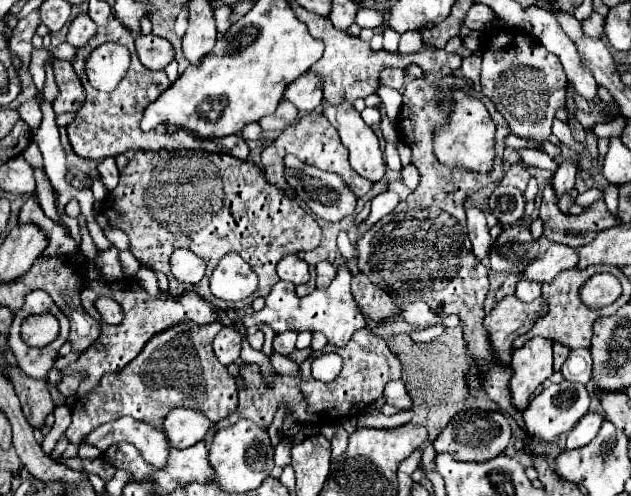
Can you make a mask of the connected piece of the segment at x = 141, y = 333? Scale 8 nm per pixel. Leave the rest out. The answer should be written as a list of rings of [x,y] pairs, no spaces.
[[[99,283],[97,287],[85,287],[83,293],[81,293],[81,301],[83,301],[83,309],[95,317],[95,299],[105,295],[105,297],[115,297],[119,301],[119,305],[123,307],[123,313],[125,313],[125,319],[123,323],[119,325],[103,325],[101,327],[101,335],[97,337],[97,341],[85,349],[77,361],[69,363],[67,367],[61,369],[63,375],[73,375],[73,373],[79,373],[83,377],[81,385],[79,385],[79,391],[77,391],[77,397],[83,397],[87,395],[91,389],[97,387],[99,379],[103,377],[103,373],[107,371],[119,371],[123,369],[129,361],[133,361],[141,349],[145,347],[145,343],[155,337],[157,333],[177,325],[181,322],[193,322],[195,325],[209,325],[213,321],[217,321],[217,309],[213,305],[209,305],[207,301],[203,301],[201,295],[197,295],[195,291],[184,292],[182,299],[175,301],[173,297],[167,297],[167,299],[159,299],[159,297],[151,297],[149,294],[139,295],[145,293],[141,287],[129,287],[129,285],[123,285],[123,287],[117,287],[117,285],[109,285],[109,283]]]

